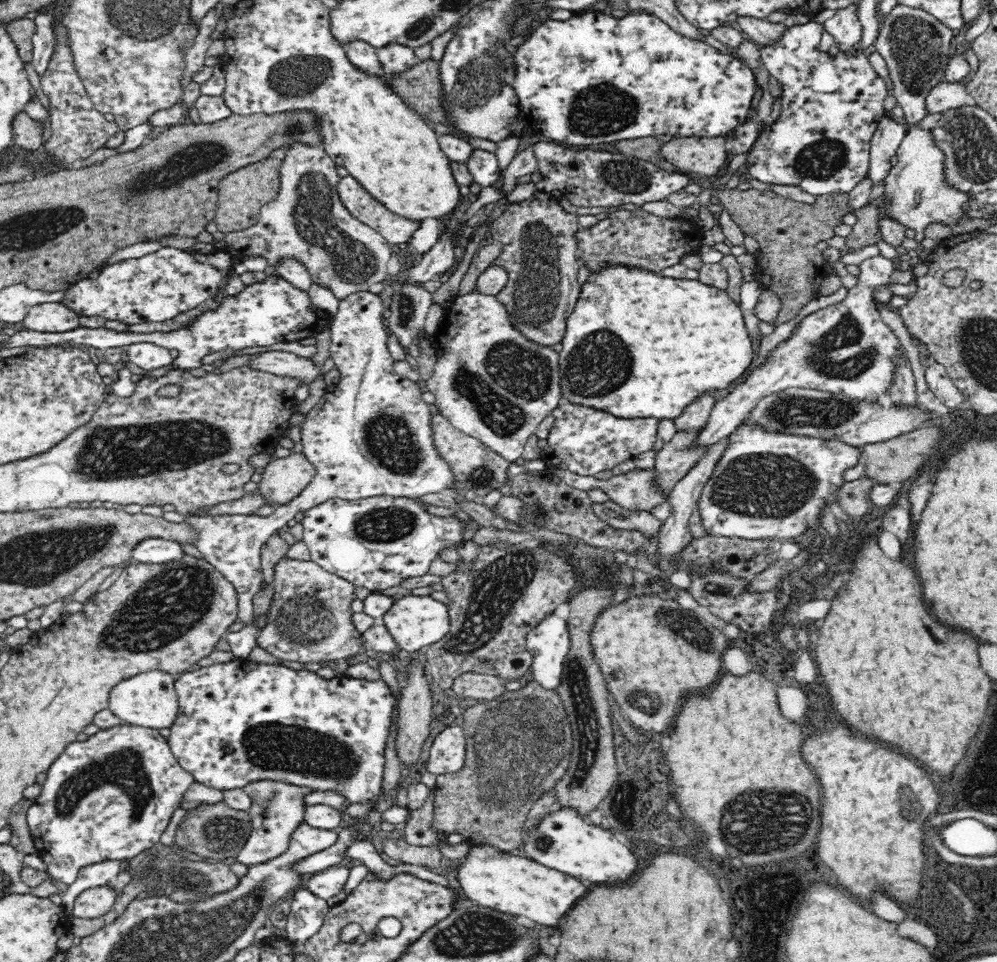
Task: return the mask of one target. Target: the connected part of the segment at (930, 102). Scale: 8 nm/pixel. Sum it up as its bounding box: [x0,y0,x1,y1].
[925,78,974,114]

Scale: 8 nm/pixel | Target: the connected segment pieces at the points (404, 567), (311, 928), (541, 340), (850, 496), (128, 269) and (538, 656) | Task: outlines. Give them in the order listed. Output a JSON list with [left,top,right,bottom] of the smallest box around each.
[[303,495,466,592],[285,886,331,942],[489,192,581,347],[835,476,879,517],[64,247,222,325],[525,613,571,691]]

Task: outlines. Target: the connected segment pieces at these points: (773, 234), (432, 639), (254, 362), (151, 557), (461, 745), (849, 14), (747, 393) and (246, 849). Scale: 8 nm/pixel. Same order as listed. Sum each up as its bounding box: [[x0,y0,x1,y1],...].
[[711,187,850,325],[382,595,450,652],[248,351,321,384],[131,537,186,564],[428,725,466,775],[823,4,863,53],[695,254,906,446],[235,780,313,866]]

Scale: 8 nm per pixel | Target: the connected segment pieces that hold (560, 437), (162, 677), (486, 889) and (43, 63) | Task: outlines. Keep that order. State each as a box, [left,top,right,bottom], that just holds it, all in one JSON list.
[[540,403,660,476],[108,669,179,728],[456,843,590,928],[31,12,55,77]]

